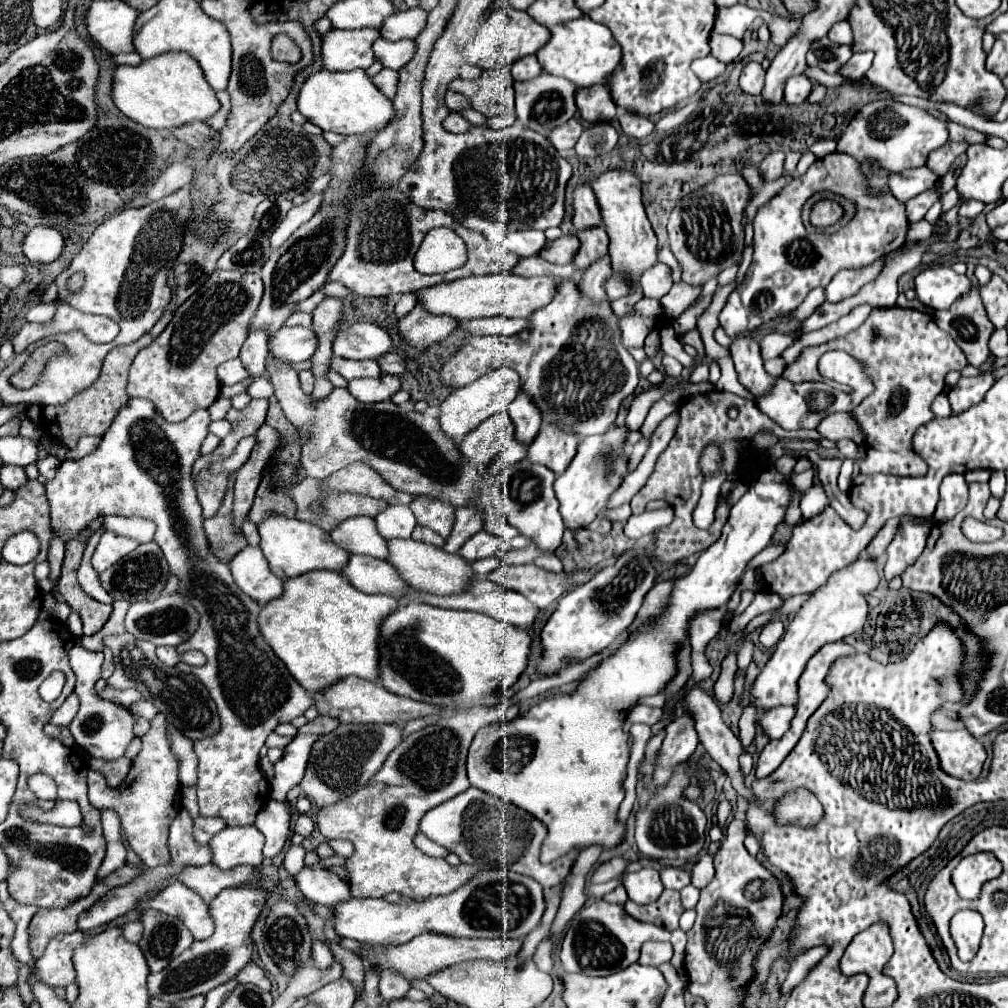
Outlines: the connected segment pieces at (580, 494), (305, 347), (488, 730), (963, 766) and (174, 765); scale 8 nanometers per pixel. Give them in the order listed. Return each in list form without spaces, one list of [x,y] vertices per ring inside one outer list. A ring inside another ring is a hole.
[[[612,424],[604,434],[586,436],[578,444],[578,454],[574,456],[570,466],[564,470],[562,476],[558,476],[558,480],[554,484],[566,528],[576,530],[576,528],[592,522],[598,516],[598,512],[604,510],[610,496],[620,488],[620,484],[628,472],[628,458],[622,456],[620,442],[626,442],[628,436],[630,436],[630,428],[626,424]]]
[[[280,328],[270,340],[270,352],[288,362],[310,360],[318,348],[318,338],[310,328]]]
[[[766,464],[750,482],[750,490],[730,510],[722,536],[700,554],[694,568],[686,576],[674,582],[668,606],[658,618],[638,630],[596,670],[588,672],[574,694],[548,698],[532,706],[526,714],[514,718],[512,722],[490,724],[474,736],[466,762],[470,784],[488,794],[518,804],[518,808],[528,810],[532,816],[538,816],[538,820],[548,826],[548,838],[542,844],[540,856],[542,862],[552,862],[558,856],[570,852],[572,848],[588,848],[592,844],[602,844],[606,850],[610,850],[622,842],[626,826],[616,820],[616,814],[620,802],[624,800],[622,784],[626,780],[626,764],[630,758],[628,734],[622,726],[624,710],[634,706],[640,696],[652,696],[662,692],[666,684],[674,678],[674,650],[682,644],[682,640],[688,638],[688,620],[702,610],[722,608],[728,604],[748,562],[770,544],[776,526],[784,520],[784,514],[796,492],[798,488],[790,484],[790,478],[786,478],[786,474],[778,472],[774,464]]]
[[[966,728],[934,730],[932,744],[940,756],[944,772],[950,772],[962,780],[976,780],[980,776],[986,760],[986,750],[982,742],[976,740]]]
[[[156,714],[150,720],[148,732],[142,736],[142,750],[136,756],[126,780],[118,788],[110,788],[106,778],[90,770],[88,772],[88,798],[98,808],[112,808],[120,814],[122,830],[128,844],[140,856],[146,866],[158,866],[170,862],[168,828],[174,816],[180,812],[180,782],[178,782],[178,758],[170,748],[170,736],[166,730],[166,716]]]

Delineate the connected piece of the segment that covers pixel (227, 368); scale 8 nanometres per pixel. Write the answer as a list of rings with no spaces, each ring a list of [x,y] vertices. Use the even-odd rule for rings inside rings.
[[[238,358],[228,360],[218,366],[217,376],[221,384],[231,386],[246,378],[246,368],[242,368],[242,362]]]

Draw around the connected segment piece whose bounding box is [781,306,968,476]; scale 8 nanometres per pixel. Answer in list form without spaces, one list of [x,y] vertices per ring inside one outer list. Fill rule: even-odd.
[[[898,306],[876,308],[870,312],[868,320],[850,334],[850,338],[836,338],[828,344],[806,348],[798,362],[786,366],[781,377],[794,383],[824,380],[818,372],[818,360],[824,352],[840,348],[860,358],[876,384],[876,390],[866,396],[860,406],[854,408],[854,418],[866,432],[866,457],[859,463],[860,472],[924,476],[928,472],[928,464],[914,452],[912,436],[922,424],[934,418],[934,414],[930,412],[930,404],[946,388],[944,376],[948,374],[948,370],[962,370],[964,366],[968,366],[964,352],[948,332],[936,326],[930,314],[904,310]]]

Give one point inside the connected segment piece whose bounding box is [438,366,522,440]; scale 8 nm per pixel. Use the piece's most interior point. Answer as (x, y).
(466, 407)

